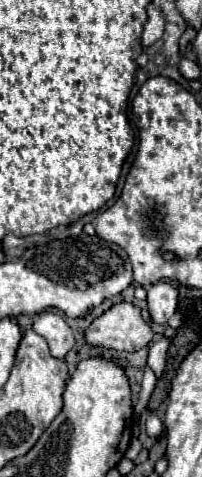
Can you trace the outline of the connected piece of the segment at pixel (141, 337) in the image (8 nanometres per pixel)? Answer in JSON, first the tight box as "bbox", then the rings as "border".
{"bbox":[84,302,154,352],"border":[[[128,302],[110,306],[84,330],[84,340],[88,344],[126,352],[142,350],[152,338],[154,332],[142,320],[140,310]]]}

